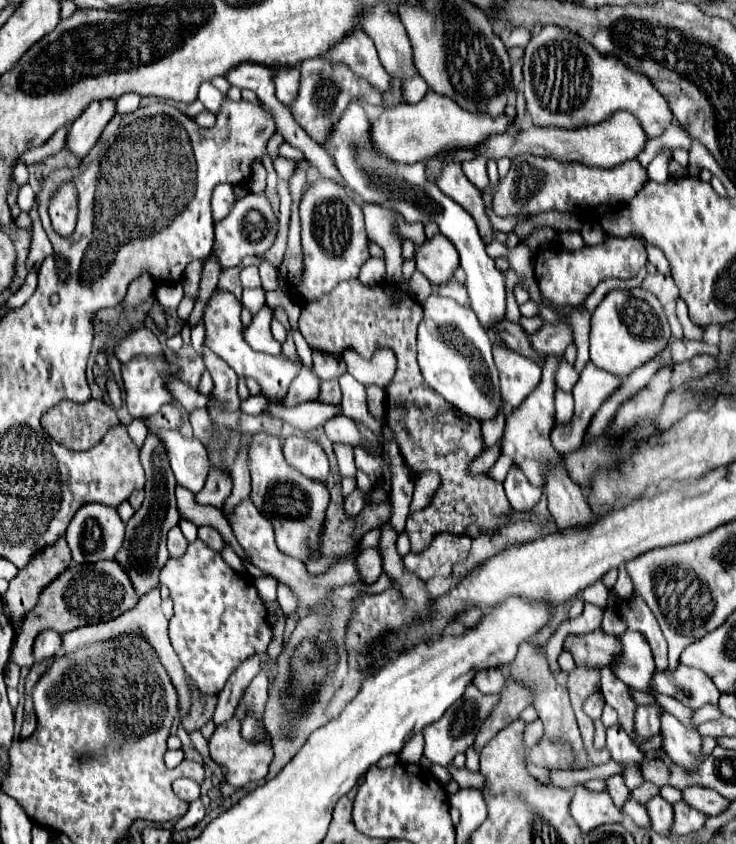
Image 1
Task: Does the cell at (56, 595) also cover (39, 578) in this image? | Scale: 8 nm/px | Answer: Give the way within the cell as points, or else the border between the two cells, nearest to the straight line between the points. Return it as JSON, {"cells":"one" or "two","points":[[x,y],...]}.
{"cells":"two","points":[[17,631],[22,628],[24,617],[39,603],[40,595],[61,574],[64,574],[64,571],[69,570],[71,564],[73,564]]}

